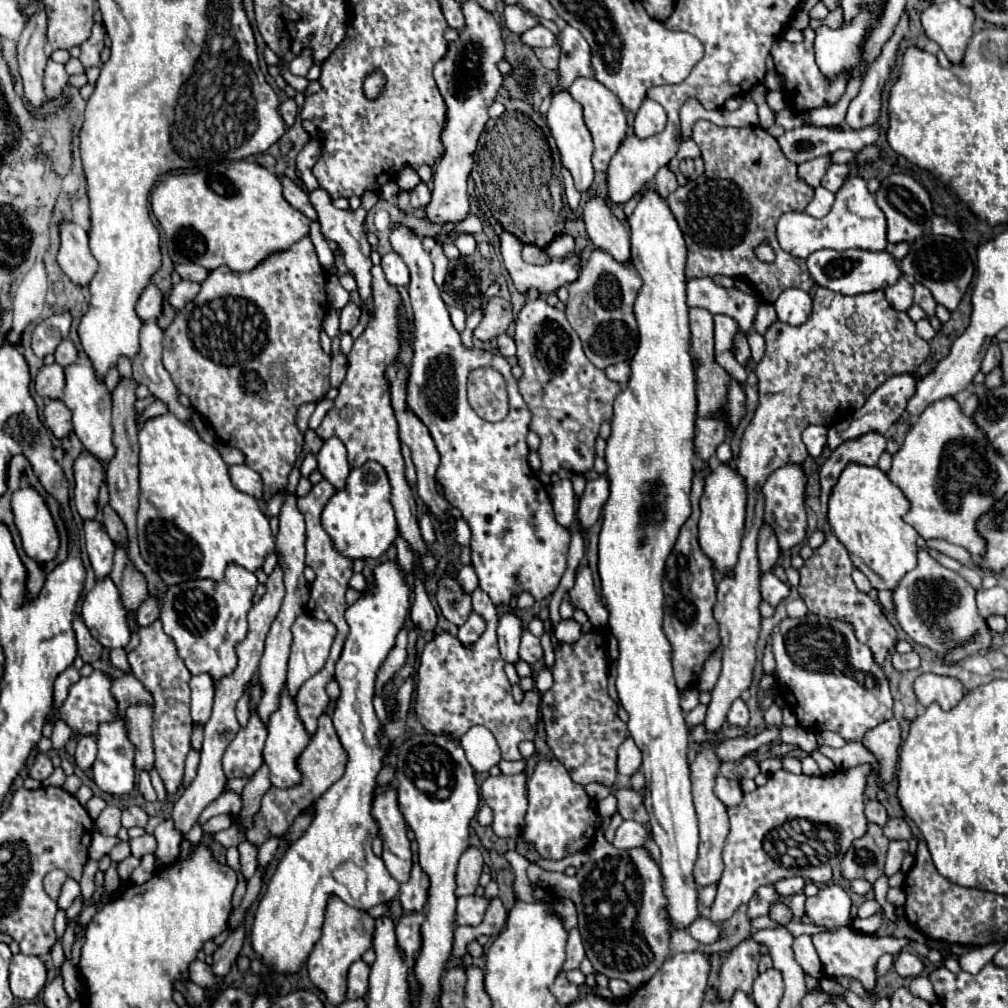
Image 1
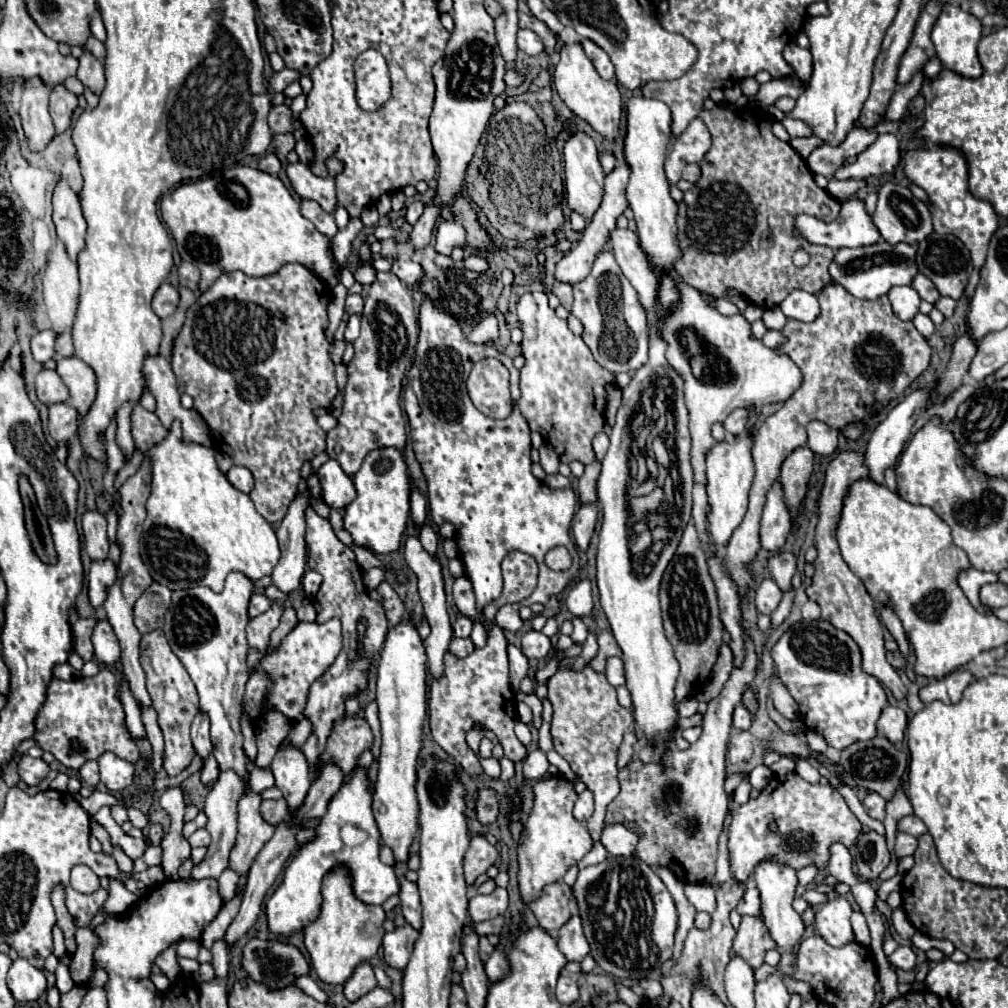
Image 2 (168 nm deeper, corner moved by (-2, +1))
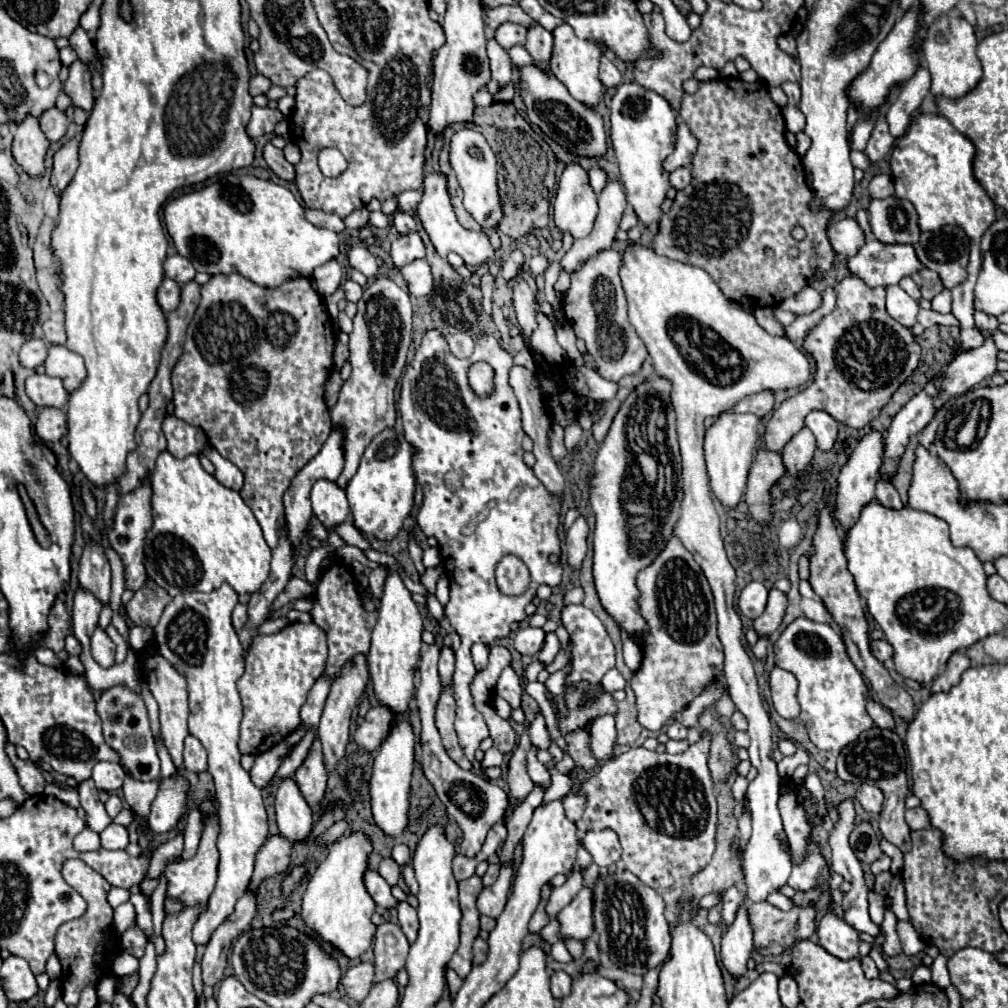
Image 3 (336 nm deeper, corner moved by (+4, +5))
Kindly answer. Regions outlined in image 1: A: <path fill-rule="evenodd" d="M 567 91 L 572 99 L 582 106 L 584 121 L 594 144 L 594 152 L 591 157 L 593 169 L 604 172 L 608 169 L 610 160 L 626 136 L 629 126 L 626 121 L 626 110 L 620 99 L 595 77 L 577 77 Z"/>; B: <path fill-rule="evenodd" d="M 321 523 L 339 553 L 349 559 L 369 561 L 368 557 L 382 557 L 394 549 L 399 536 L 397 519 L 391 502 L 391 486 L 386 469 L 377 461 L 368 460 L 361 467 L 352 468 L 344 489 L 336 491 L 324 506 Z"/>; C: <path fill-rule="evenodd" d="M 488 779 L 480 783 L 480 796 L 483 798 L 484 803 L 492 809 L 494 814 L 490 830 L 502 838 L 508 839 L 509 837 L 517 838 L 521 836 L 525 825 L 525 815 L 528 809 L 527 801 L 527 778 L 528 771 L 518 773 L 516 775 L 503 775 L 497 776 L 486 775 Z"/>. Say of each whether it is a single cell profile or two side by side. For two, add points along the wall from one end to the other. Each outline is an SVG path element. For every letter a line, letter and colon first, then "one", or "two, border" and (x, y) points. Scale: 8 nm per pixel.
A: one
B: one
C: one

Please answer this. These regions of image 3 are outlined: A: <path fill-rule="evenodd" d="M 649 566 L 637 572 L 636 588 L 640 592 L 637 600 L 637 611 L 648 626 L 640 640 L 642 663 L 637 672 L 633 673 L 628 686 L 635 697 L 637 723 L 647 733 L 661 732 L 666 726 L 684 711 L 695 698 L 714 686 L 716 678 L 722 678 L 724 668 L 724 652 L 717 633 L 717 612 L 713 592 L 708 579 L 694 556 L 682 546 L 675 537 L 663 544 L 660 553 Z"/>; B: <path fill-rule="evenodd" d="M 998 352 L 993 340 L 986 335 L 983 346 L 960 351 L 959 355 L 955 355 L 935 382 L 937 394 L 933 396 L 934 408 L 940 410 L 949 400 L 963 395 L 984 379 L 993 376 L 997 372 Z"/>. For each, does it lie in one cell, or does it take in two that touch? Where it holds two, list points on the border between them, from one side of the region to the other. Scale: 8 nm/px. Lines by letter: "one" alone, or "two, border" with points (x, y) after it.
A: one
B: one

